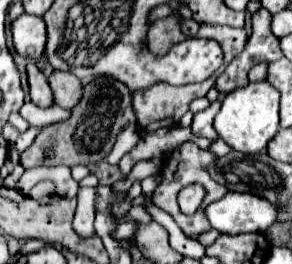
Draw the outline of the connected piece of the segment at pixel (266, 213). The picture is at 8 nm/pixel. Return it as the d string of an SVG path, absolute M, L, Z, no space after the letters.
M226 193L220 201L214 201L206 207L206 219L212 229L220 231L222 235L240 235L240 233L266 233L268 227L276 221L276 207L258 195L244 195L244 193Z

